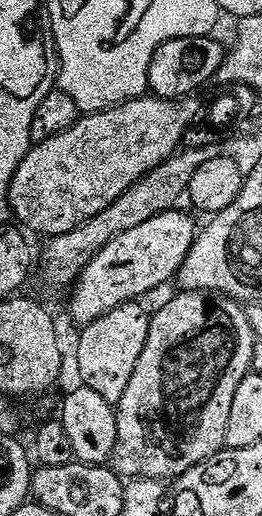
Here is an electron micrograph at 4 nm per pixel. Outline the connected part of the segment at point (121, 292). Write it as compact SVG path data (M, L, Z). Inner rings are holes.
M161 210L150 221L142 221L134 229L126 229L114 237L80 272L72 291L72 319L79 325L93 323L123 303L143 300L143 295L159 289L179 276L182 265L196 242L198 227L180 211Z

